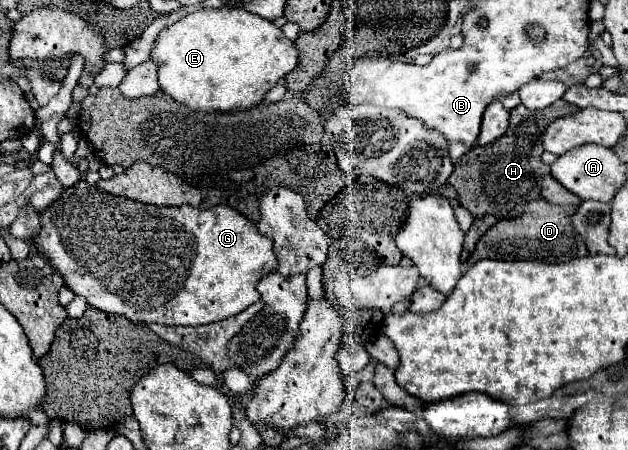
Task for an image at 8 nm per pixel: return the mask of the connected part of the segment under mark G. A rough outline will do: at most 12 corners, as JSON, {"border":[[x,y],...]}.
{"border":[[78,181],[38,251],[90,307],[206,325],[260,299],[272,241],[228,205]]}

